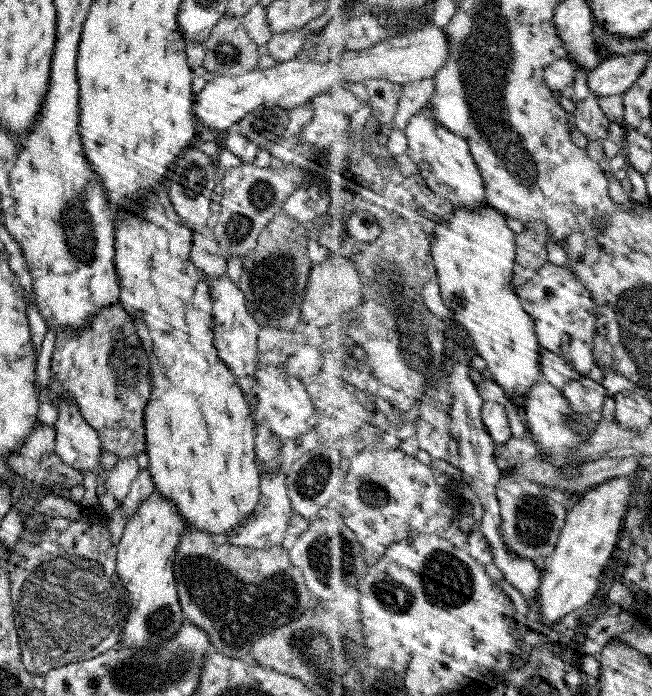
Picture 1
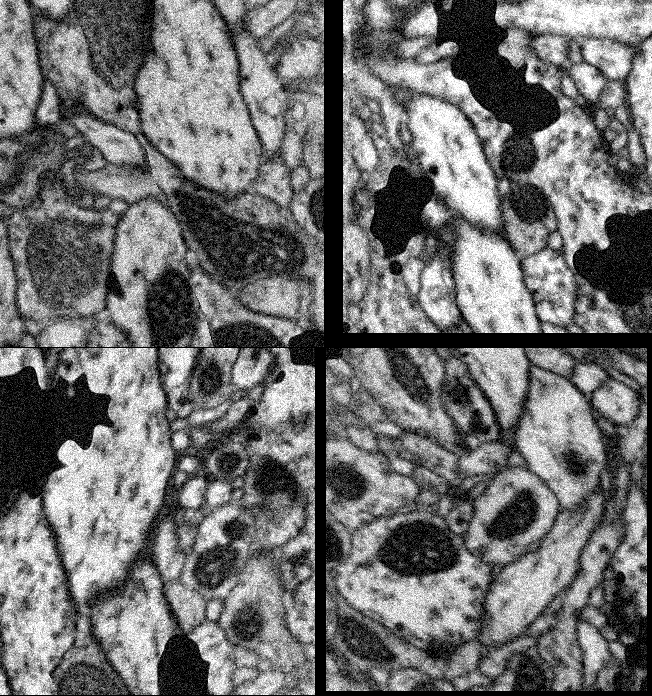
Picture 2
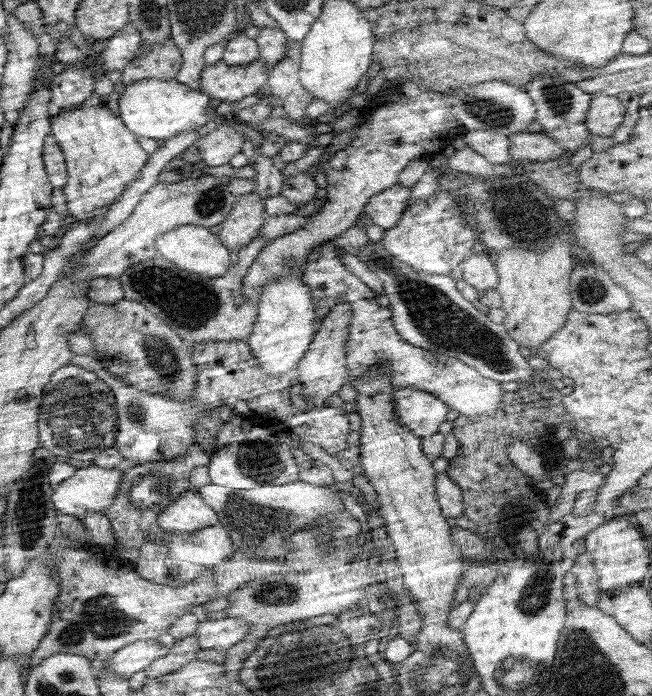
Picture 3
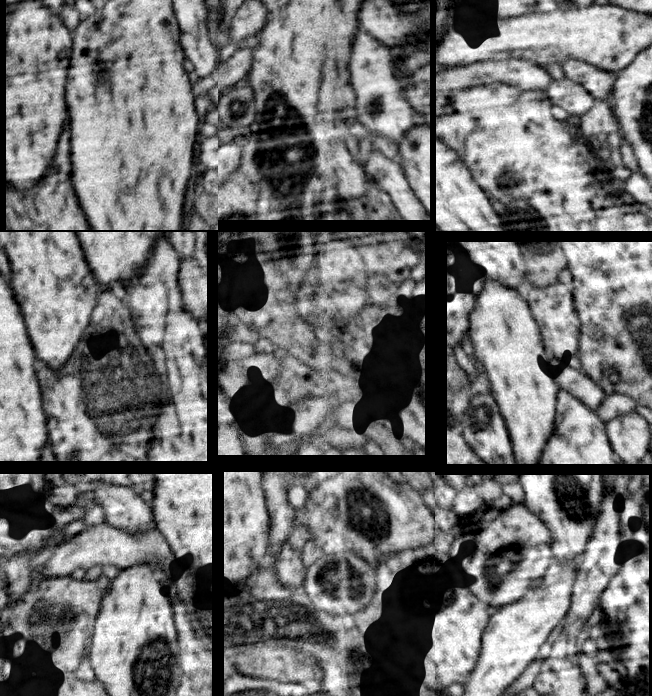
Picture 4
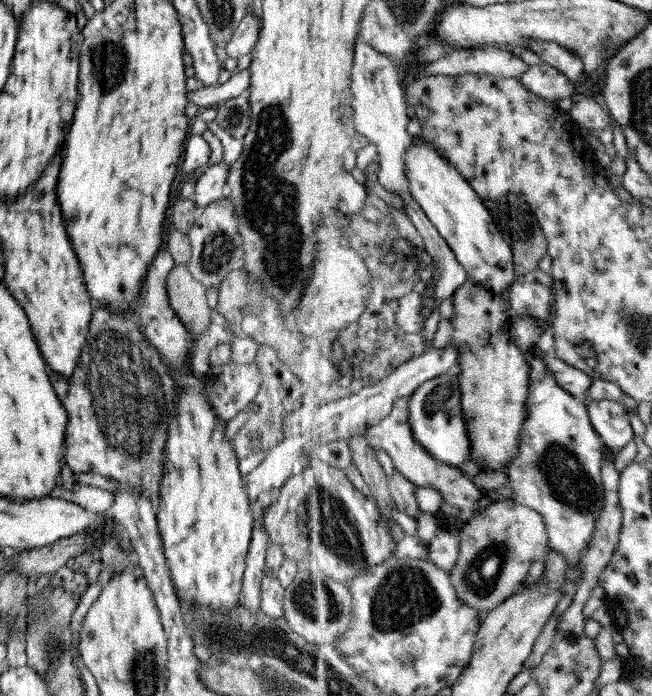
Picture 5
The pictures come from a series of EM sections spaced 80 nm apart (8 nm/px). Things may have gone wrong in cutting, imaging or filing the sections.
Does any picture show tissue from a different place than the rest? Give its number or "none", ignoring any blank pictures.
3

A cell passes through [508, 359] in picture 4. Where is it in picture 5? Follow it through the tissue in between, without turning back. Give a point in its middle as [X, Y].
[496, 375]

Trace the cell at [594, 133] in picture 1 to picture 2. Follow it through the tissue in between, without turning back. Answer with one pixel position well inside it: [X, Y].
[590, 83]

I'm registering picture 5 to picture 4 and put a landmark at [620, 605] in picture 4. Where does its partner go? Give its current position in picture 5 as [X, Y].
[629, 584]

